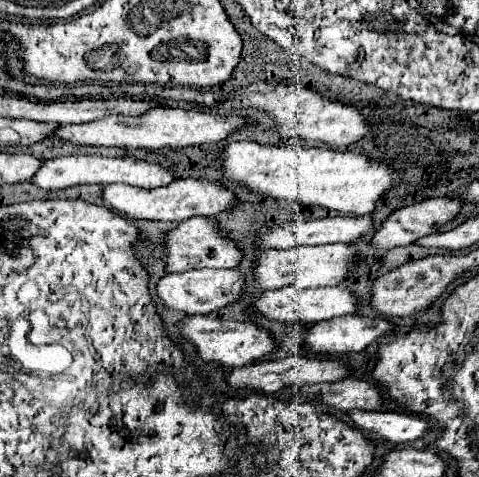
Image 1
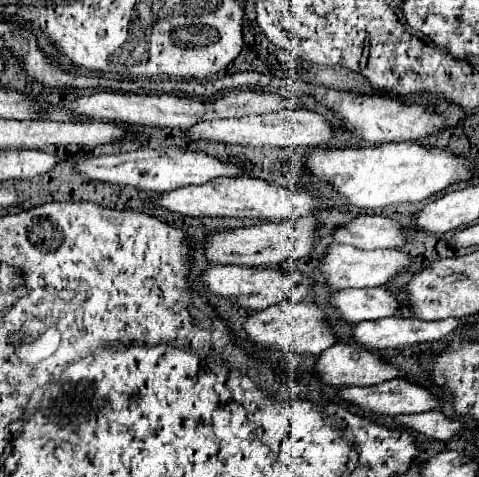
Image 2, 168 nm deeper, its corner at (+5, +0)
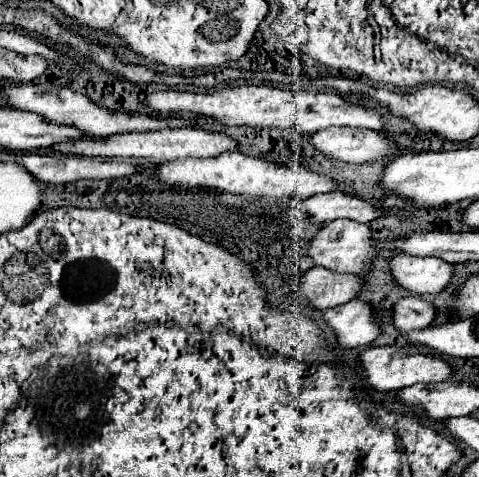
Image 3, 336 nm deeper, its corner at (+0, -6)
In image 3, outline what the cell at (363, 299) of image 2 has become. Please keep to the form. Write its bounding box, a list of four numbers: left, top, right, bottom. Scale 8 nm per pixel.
[391,298,435,332]

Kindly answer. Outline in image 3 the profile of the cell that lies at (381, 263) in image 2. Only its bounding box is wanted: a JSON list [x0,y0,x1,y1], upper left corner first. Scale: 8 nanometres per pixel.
[387,254,453,294]

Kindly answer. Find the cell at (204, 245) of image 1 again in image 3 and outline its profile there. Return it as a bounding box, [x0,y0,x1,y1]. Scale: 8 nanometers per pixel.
[307,220,375,274]

